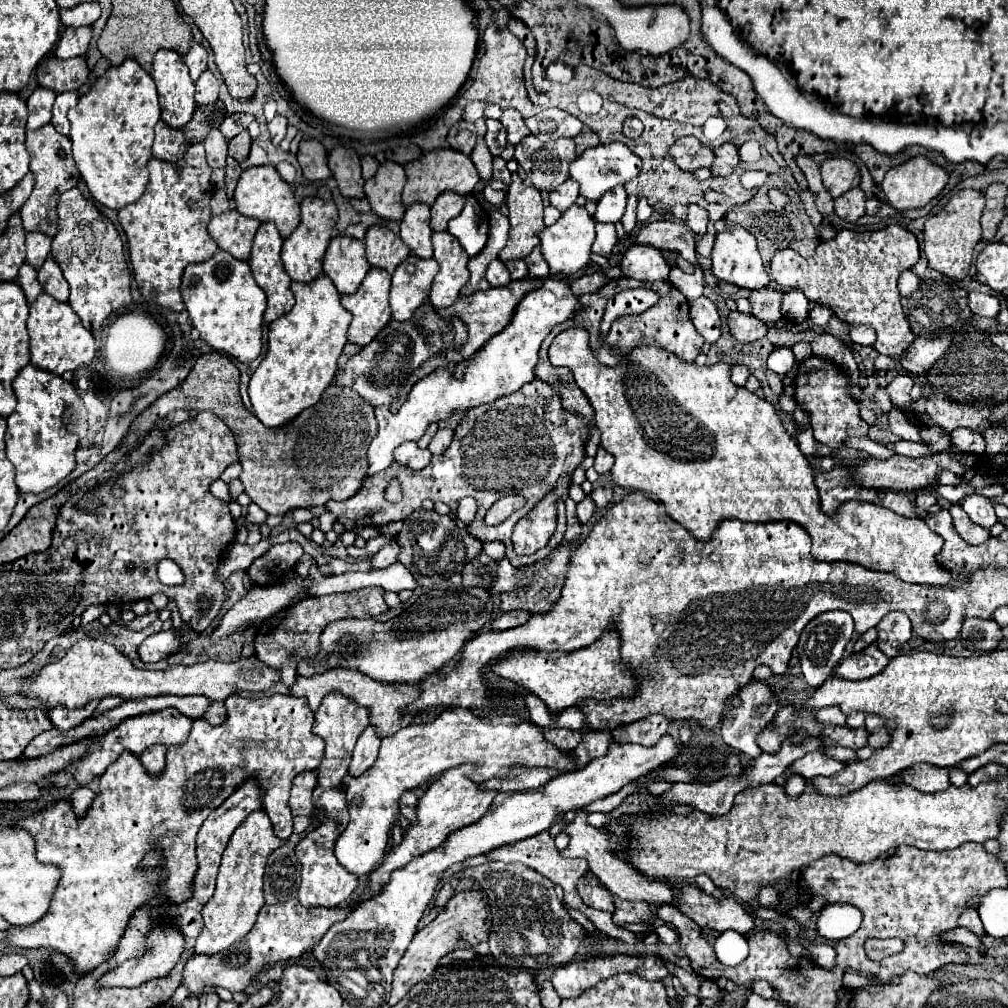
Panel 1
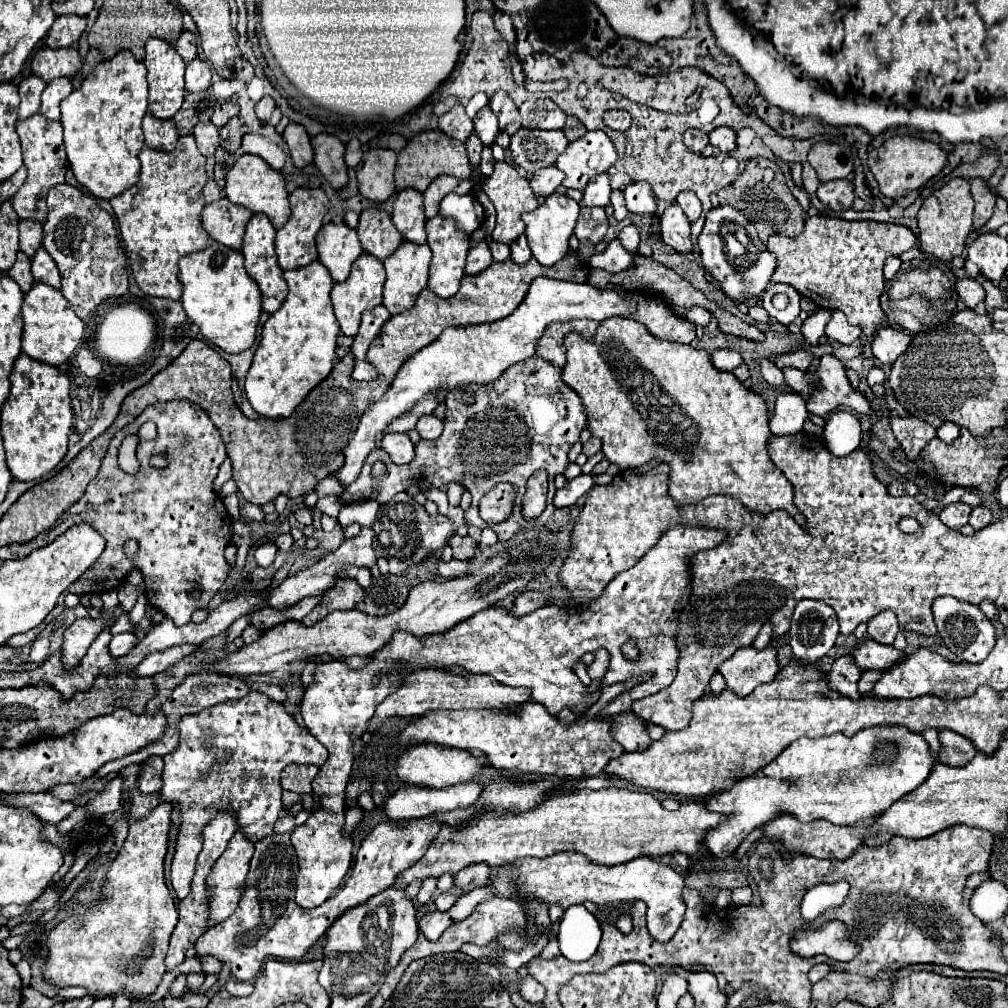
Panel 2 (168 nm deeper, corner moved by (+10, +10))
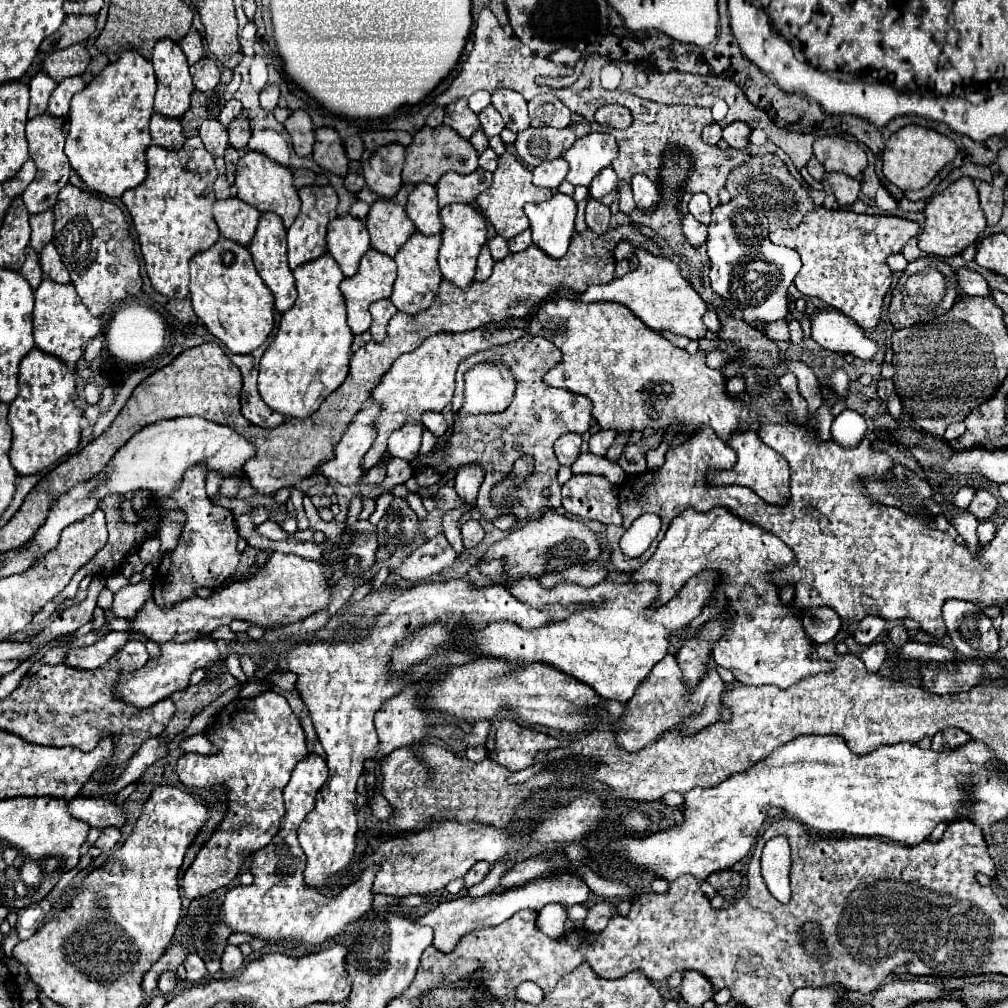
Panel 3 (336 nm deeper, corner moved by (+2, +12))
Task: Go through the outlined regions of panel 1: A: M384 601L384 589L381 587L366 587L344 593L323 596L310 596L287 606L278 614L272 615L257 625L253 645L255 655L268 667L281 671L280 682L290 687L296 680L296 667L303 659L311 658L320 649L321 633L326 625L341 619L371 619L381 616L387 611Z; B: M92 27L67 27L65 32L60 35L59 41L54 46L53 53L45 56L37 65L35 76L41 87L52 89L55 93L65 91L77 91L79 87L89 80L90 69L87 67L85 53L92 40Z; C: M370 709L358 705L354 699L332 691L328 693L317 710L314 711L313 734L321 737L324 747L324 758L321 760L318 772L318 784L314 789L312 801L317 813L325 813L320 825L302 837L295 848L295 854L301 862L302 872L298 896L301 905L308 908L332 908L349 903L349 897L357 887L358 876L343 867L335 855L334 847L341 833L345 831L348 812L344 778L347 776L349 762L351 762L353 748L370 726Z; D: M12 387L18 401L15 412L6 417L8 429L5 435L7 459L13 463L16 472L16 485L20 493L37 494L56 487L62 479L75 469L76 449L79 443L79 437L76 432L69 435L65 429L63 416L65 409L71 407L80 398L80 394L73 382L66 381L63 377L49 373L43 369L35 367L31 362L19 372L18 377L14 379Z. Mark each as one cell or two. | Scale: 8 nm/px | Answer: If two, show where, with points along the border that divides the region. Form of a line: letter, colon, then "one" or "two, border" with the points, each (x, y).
A: one
B: two, border (52, 53), (59, 58), (83, 56)
C: one
D: one

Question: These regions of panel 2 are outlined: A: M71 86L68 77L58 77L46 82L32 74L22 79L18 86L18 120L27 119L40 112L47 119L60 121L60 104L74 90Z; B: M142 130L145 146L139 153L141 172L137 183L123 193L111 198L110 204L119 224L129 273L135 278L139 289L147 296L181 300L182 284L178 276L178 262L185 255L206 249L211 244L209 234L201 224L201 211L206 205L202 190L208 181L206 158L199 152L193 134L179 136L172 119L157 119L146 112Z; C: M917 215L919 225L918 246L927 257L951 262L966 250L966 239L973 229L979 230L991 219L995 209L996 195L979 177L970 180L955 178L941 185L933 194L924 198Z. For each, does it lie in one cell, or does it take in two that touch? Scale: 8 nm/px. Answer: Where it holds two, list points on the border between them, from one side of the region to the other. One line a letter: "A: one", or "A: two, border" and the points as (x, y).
A: two, border (47, 82), (40, 94), (40, 111)
B: two, border (180, 136), (176, 140), (174, 147), (169, 151), (145, 146)
C: two, border (970, 180), (969, 191), (973, 200), (972, 226), (974, 228)

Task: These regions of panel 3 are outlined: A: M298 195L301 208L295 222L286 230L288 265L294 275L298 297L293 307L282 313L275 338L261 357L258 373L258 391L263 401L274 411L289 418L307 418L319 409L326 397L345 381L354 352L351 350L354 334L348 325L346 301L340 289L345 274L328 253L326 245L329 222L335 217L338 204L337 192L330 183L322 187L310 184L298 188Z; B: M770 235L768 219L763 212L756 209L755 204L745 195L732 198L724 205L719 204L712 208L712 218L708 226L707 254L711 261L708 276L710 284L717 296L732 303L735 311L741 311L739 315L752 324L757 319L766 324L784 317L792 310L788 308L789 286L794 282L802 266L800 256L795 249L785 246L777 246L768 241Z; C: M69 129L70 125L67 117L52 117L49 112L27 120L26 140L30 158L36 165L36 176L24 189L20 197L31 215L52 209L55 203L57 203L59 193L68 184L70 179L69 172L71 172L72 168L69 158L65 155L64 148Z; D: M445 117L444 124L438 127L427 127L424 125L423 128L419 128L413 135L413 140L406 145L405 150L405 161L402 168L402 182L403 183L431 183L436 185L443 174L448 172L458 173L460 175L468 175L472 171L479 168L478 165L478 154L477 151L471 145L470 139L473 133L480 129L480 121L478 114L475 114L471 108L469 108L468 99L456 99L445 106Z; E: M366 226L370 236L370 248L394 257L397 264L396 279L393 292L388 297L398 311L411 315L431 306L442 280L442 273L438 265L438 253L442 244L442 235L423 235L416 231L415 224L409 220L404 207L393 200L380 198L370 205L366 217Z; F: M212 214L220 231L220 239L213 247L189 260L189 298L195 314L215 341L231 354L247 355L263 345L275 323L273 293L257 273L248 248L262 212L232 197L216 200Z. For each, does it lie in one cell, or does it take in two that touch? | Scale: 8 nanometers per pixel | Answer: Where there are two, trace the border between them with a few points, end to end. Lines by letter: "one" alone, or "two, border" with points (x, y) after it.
A: two, border (327, 252), (317, 258), (299, 264), (292, 270)
B: one
C: one
D: two, border (443, 124), (447, 124), (457, 133), (468, 139)
E: two, border (416, 232), (396, 251), (394, 256)
F: two, border (220, 236), (231, 238), (247, 247)

